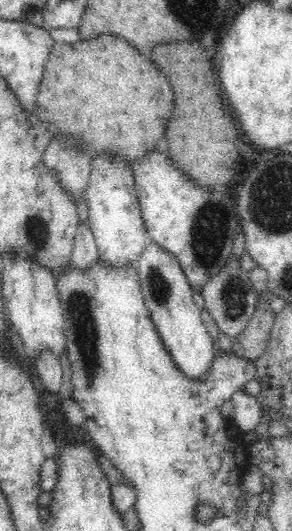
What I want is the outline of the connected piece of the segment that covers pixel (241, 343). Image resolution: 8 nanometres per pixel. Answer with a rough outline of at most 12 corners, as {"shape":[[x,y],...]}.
{"shape":[[267,289],[248,327],[231,339],[236,356],[254,362],[266,351],[275,319]]}

